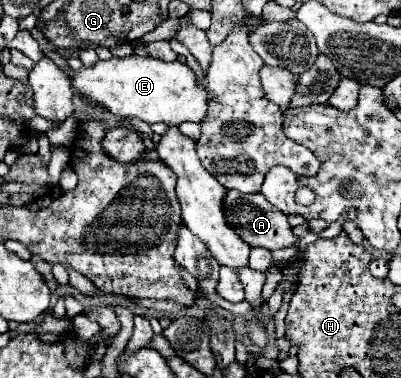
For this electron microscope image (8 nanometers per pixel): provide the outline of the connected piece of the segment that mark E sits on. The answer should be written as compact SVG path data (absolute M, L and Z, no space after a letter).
M130 54L126 58L112 56L106 62L98 60L94 68L82 68L80 72L68 70L68 76L82 96L122 118L136 116L148 124L164 122L168 126L178 126L186 120L202 122L208 114L208 88L196 80L196 74L188 64L178 60L160 62L158 58L138 54Z

